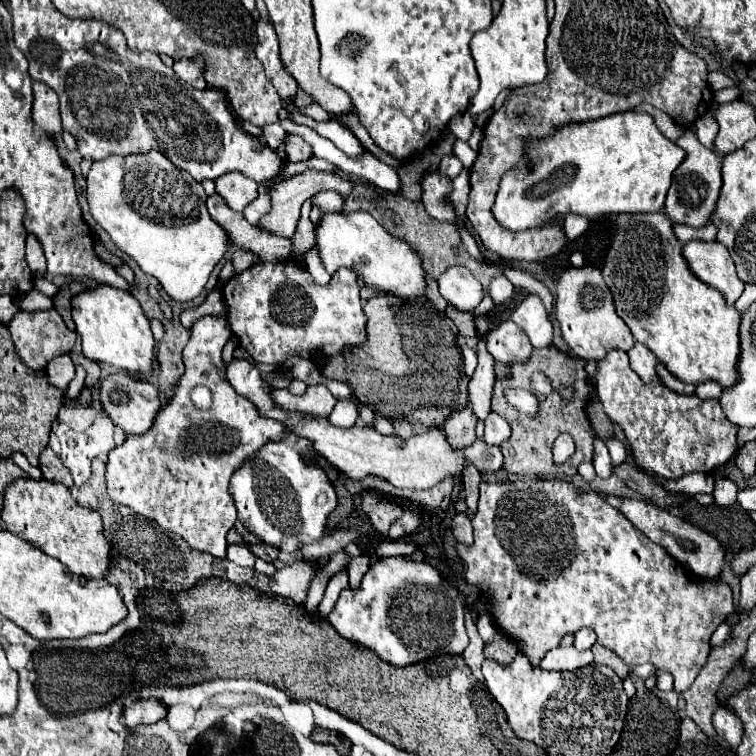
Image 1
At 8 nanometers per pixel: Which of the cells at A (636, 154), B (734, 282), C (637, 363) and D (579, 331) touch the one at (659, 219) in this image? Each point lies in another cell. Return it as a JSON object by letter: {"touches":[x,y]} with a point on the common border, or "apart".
{"A":{"touches":[631,213]},"B":{"touches":[704,282]},"C":{"touches":[649,349]},"D":{"touches":[614,305]}}

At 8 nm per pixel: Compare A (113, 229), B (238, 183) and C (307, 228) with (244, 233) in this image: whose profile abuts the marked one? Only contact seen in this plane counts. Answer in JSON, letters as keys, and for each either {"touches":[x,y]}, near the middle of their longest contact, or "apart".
{"A":{"touches":[216,222]},"B":{"touches":[226,204]},"C":{"touches":[291,245]}}

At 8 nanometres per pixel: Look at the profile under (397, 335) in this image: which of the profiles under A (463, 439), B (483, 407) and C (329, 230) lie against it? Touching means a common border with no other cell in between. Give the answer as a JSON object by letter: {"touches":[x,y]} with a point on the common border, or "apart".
{"A":{"touches":[451,414]},"B":{"touches":[468,391]},"C":{"touches":[400,299]}}

